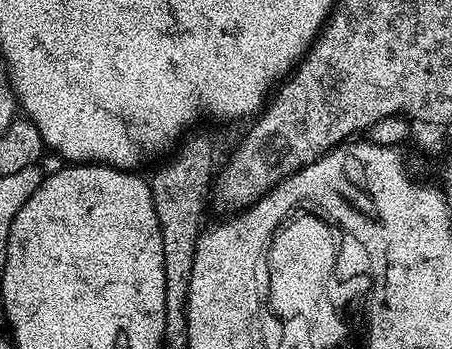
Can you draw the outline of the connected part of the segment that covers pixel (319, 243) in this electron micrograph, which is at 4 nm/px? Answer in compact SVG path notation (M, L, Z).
M293 216L272 238L272 246L269 249L271 309L279 314L295 315L315 310L315 305L325 300L326 286L333 280L337 248L337 234L324 217Z

